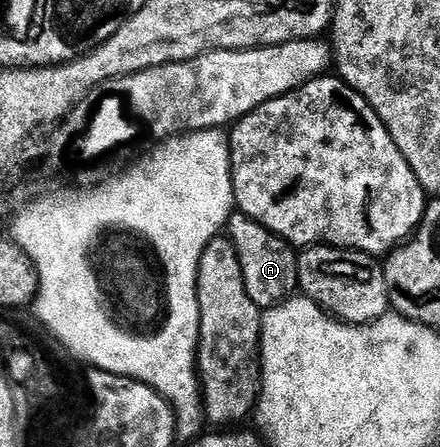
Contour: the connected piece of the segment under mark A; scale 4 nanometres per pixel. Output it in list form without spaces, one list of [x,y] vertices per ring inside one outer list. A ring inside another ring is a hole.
[[[240,212],[229,218],[227,237],[235,244],[235,252],[239,252],[239,264],[243,268],[243,280],[247,284],[247,296],[255,300],[255,304],[263,312],[273,306],[282,306],[298,293],[299,268],[298,251],[285,239],[272,234],[263,224],[251,220]]]

